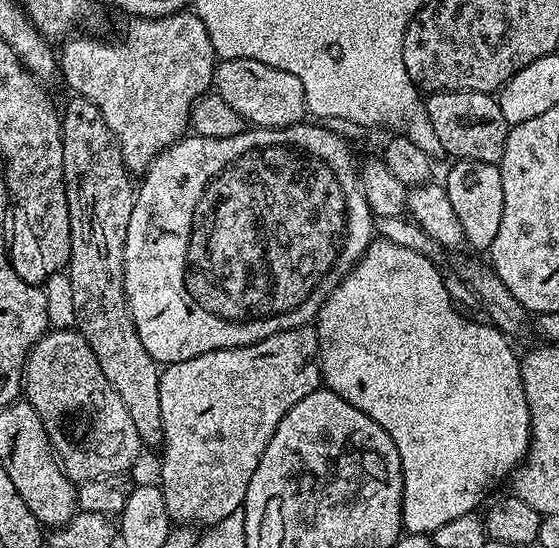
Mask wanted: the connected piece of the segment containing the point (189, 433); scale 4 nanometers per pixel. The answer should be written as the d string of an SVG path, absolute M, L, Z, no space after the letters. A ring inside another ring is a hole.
M312 326L270 334L262 342L226 350L210 350L198 358L167 365L160 374L160 401L164 411L164 473L158 485L171 523L176 526L211 526L244 507L246 490L258 462L278 430L278 422L306 394L321 387L320 343Z

